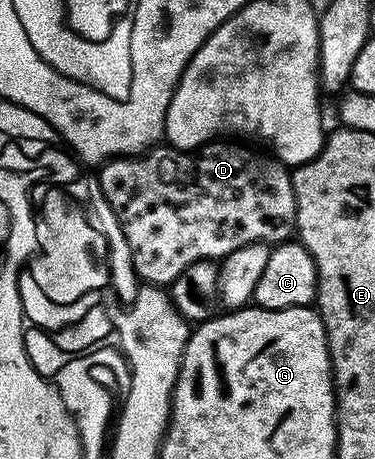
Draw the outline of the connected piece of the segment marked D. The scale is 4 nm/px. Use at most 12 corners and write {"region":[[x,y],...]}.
{"region":[[204,144],[113,157],[98,185],[143,285],[274,246],[291,169]]}

